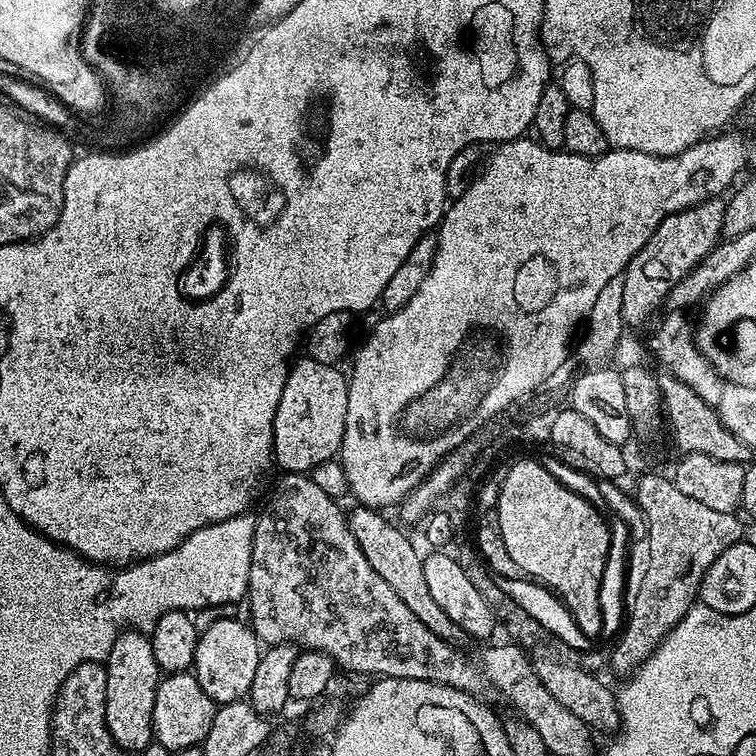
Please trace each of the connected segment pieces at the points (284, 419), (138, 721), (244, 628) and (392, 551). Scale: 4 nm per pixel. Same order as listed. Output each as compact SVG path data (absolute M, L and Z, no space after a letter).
M307 358L298 360L287 369L282 398L278 398L272 427L272 455L277 469L308 474L318 463L333 459L339 453L346 430L348 382L337 365Z
M125 630L114 638L114 646L110 646L110 654L106 661L106 726L118 742L120 748L125 748L130 754L143 753L144 747L153 743L152 723L154 722L154 694L158 690L162 673L158 662L154 662L152 641L145 633L135 630Z
M222 618L200 632L191 671L198 678L198 686L210 694L216 705L229 704L247 697L261 651L262 641L243 619Z
M356 506L353 512L347 513L350 534L354 534L358 546L362 546L362 554L366 554L366 562L370 562L370 566L374 566L374 571L380 577L386 578L390 590L394 590L394 594L398 594L398 598L402 598L402 603L410 610L414 610L417 618L428 629L434 630L434 634L438 634L438 638L457 646L463 645L462 642L465 643L466 640L463 630L454 626L453 620L447 617L442 611L442 606L438 606L438 602L434 602L433 596L430 595L426 583L426 573L422 570L424 565L422 552L412 545L412 540L403 532L403 530L405 531L403 527L395 528L384 516L387 515L383 511L367 506Z

